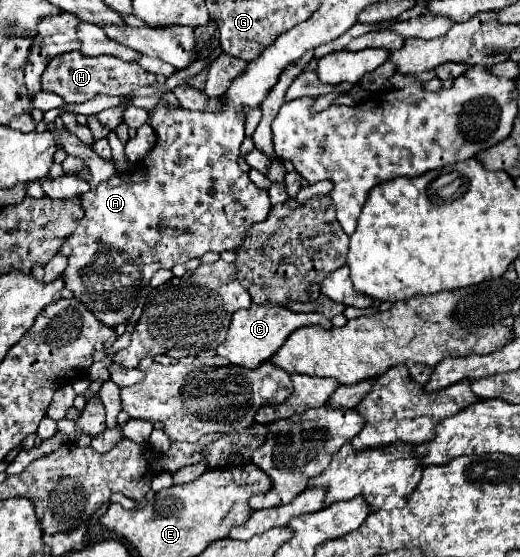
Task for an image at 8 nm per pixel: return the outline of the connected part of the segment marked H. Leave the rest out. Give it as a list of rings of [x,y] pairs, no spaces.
[[[79,51],[63,53],[55,57],[43,77],[41,77],[41,91],[51,91],[63,97],[65,103],[83,103],[97,95],[117,95],[127,97],[139,87],[155,87],[157,79],[153,73],[147,73],[137,63],[127,63],[123,59],[117,59],[113,55],[99,55],[99,57],[87,57]]]

